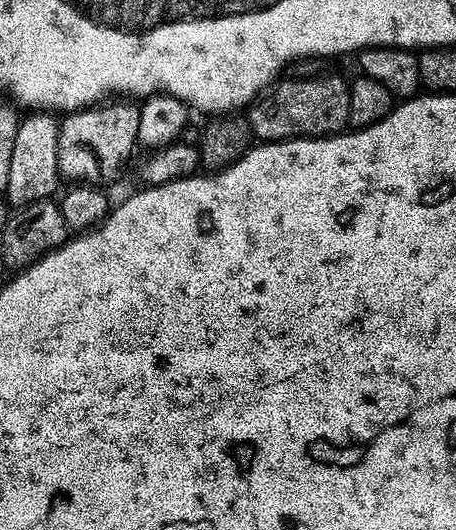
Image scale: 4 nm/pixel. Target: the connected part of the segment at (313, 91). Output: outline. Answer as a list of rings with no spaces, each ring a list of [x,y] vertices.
[[[327,74],[324,78],[286,78],[276,81],[270,92],[258,95],[246,107],[245,117],[256,139],[285,142],[288,138],[325,138],[348,129],[351,91],[348,79],[335,74]]]

